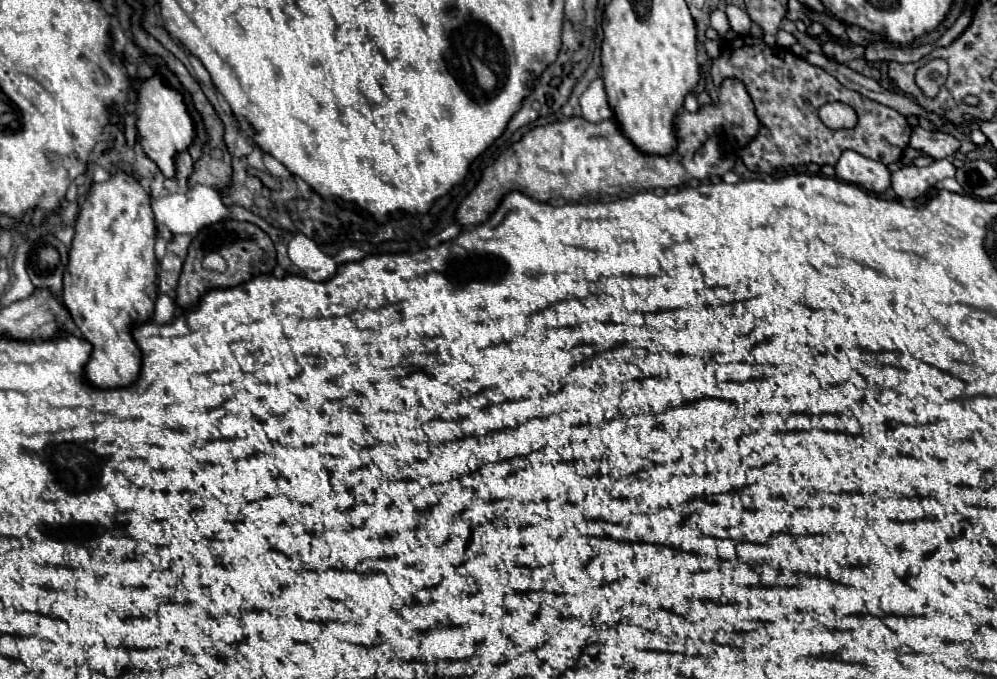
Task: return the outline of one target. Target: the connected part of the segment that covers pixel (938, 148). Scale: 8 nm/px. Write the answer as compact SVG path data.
M917 126L917 128L913 128L913 136L911 136L909 146L935 158L935 160L941 160L941 158L949 158L955 154L955 150L959 148L959 140L945 134L945 132L923 130L921 126Z

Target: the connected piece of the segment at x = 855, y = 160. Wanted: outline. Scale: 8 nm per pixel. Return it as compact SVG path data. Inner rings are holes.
M845 150L835 164L835 176L839 180L867 188L869 192L885 192L891 186L891 172L885 164L869 160L855 150Z

